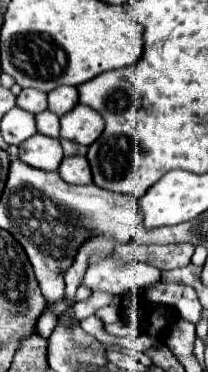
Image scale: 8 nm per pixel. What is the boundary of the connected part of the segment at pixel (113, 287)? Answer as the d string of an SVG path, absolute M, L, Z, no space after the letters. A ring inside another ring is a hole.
M115 255L103 259L99 265L87 269L83 283L89 289L109 291L113 295L123 295L143 285L157 283L161 279L161 271L147 263L121 263Z

